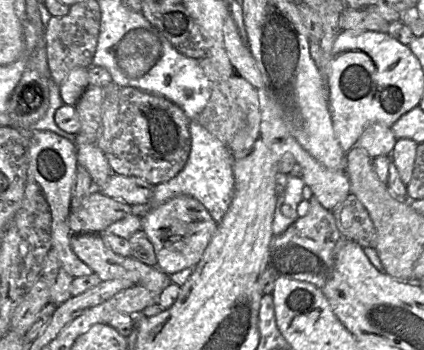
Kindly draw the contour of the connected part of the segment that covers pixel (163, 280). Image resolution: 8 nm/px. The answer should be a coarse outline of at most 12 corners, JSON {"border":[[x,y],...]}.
{"border":[[72,234],[73,252],[102,281],[126,279],[158,295],[170,275],[114,253],[99,234]]}

